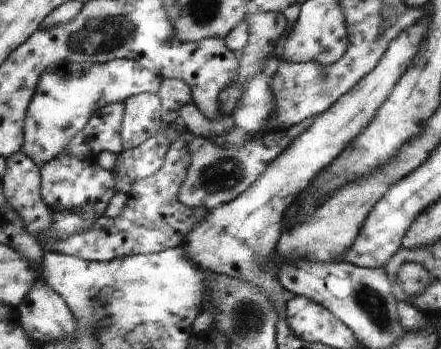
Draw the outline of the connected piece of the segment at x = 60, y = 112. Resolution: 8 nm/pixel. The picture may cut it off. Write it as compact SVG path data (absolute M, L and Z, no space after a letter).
M114 59L114 62L106 64L66 62L64 72L62 66L64 64L58 64L53 69L48 68L42 74L26 112L21 152L36 165L61 154L70 145L70 140L85 129L86 122L89 123L98 108L105 108L112 102L125 102L134 97L134 94L158 94L162 82L160 76L142 67L138 61L130 59Z

